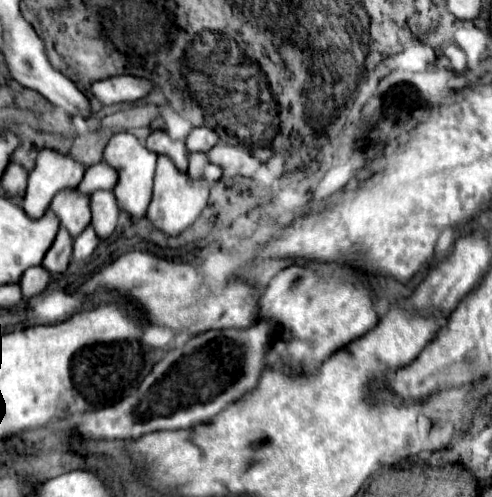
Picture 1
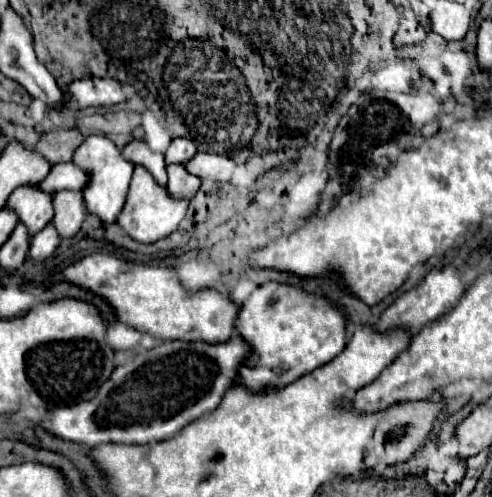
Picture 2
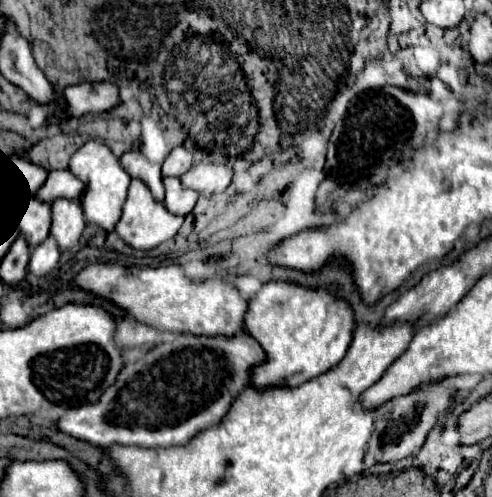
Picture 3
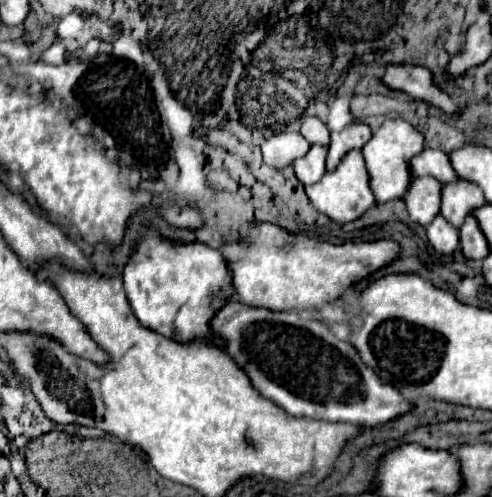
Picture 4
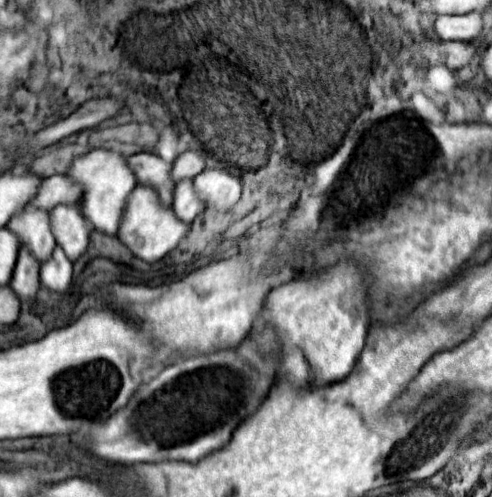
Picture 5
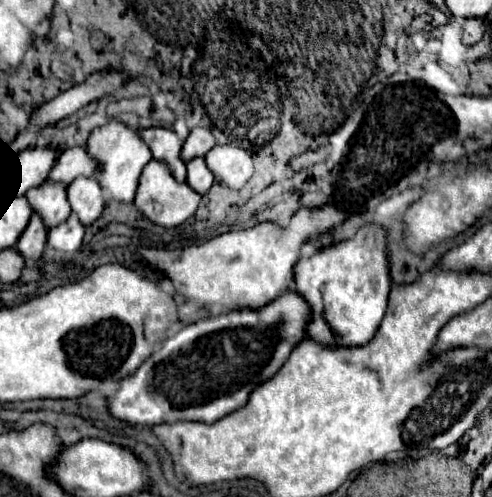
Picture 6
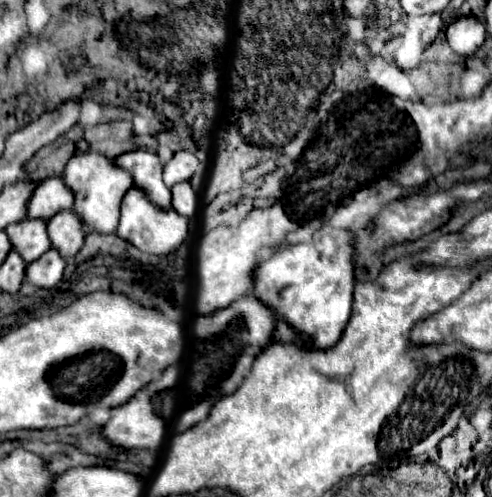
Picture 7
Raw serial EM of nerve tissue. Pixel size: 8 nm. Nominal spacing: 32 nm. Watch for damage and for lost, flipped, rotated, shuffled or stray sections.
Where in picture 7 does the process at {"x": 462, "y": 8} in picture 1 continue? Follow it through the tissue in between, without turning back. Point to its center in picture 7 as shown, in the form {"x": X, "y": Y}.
{"x": 436, "y": 0}

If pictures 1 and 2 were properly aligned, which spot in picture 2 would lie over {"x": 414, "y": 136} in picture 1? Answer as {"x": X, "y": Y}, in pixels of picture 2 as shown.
{"x": 393, "y": 164}

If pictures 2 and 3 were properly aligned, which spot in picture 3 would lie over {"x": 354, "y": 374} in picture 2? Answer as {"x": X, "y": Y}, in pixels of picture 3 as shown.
{"x": 355, "y": 379}

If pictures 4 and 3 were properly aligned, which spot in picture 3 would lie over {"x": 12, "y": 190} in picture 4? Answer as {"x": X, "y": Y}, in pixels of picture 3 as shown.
{"x": 475, "y": 238}

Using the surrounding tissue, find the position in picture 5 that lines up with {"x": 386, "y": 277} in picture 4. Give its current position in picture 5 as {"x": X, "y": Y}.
{"x": 109, "y": 320}

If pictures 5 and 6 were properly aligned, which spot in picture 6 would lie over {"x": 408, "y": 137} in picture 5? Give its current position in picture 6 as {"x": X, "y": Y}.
{"x": 421, "y": 106}

